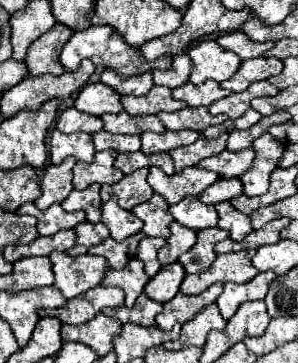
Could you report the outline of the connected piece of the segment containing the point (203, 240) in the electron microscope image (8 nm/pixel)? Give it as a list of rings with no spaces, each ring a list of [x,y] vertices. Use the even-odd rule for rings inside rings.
[[[220,228],[200,230],[198,232],[198,242],[188,252],[184,252],[178,258],[178,262],[184,266],[184,270],[188,274],[196,274],[196,272],[206,270],[216,258],[216,252],[214,252],[216,242],[220,242],[224,238],[228,238],[226,230],[220,230]]]

